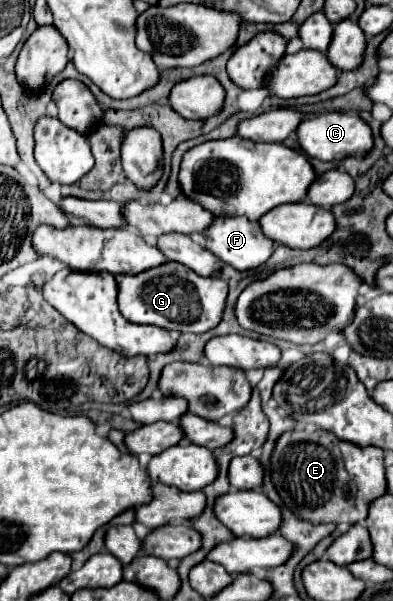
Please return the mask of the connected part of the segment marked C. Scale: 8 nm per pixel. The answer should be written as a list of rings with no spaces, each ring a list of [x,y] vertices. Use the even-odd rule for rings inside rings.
[[[324,111],[324,113],[308,115],[298,125],[296,135],[298,135],[300,149],[308,157],[314,157],[314,159],[320,159],[320,161],[340,161],[340,159],[344,159],[346,155],[350,155],[354,151],[366,153],[374,145],[372,143],[372,131],[370,131],[368,123],[358,115],[340,113],[340,111]]]

